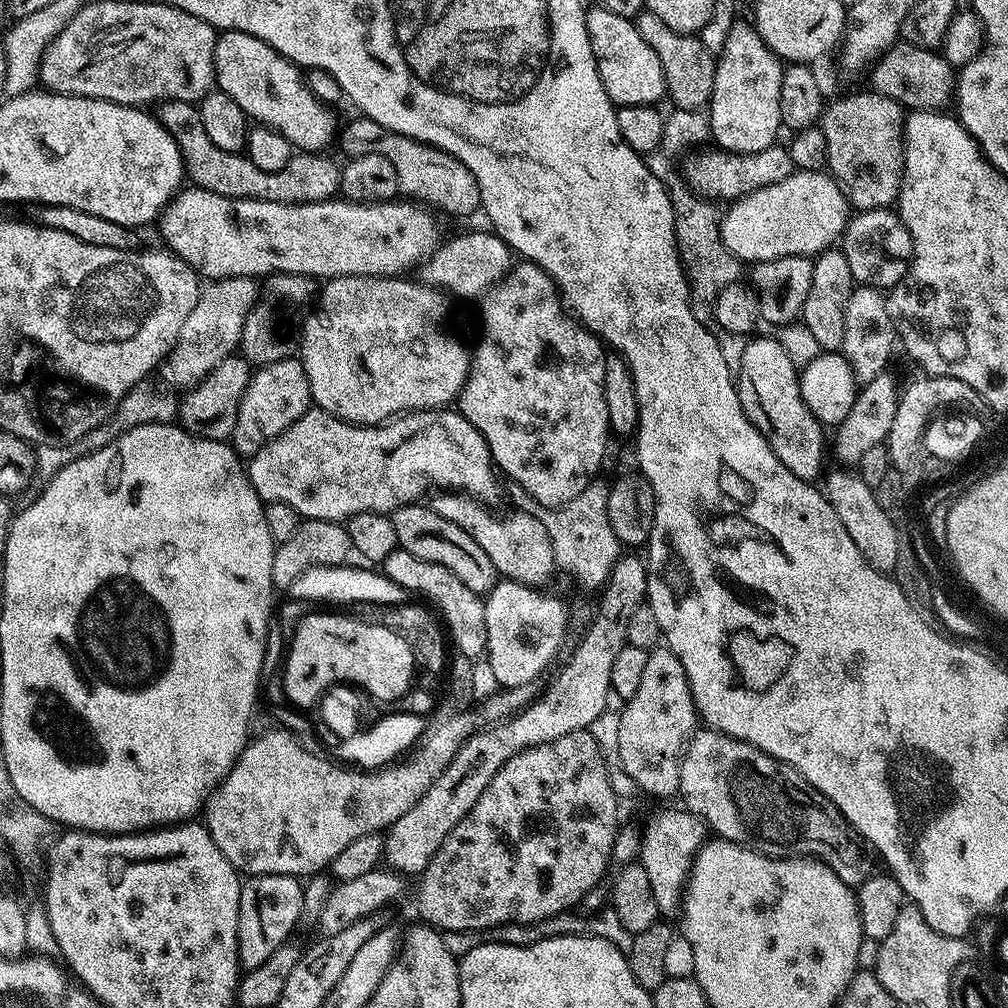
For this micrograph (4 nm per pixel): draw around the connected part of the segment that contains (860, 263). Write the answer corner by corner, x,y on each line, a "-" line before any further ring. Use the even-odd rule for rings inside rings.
891,207
875,208
869,212
857,211
844,230
842,251
846,254
846,262
850,262
853,281
866,288
891,290
908,273
908,266
912,263
912,239
899,215

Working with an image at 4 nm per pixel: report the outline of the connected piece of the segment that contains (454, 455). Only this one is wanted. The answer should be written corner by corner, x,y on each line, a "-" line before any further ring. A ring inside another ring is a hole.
309,410
305,412
302,418
298,418
294,421
294,423
286,430
282,430
282,434
278,434
278,438
274,438
270,442
266,442
266,446
262,446
262,450
258,450
252,457
250,457
247,461
246,467
250,482
254,486
254,490
257,494
260,495
261,500
265,502
271,502
274,500
277,500
278,502
286,502
286,506
294,506
294,510
300,513
301,517
309,520
335,520
337,522
347,521
349,516
362,514
363,512
382,512
385,514
391,514
402,506
415,504
421,499
420,495
427,490
428,480
433,484
433,489
463,490
465,493
480,498
485,495
483,492
488,492
495,486
497,476
497,473
494,471
492,455
488,449
487,442
482,438
482,434
478,434
476,427
474,427
469,420
460,415
459,411
456,410
409,412
375,426
345,424
343,420
339,420
337,416
332,416
328,412

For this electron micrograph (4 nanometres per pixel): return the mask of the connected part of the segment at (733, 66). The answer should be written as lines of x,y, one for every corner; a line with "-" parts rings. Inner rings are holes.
733,24
724,43
724,50
719,53
714,90
706,111
712,127
711,139
717,140
720,143
717,145
723,151
754,154
775,145
778,140
776,135
782,132
780,99
785,65
779,56
764,47
755,27
745,24

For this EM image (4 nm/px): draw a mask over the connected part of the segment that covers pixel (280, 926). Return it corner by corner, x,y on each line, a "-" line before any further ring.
286,874
248,876
240,885
238,898
238,954
241,969
262,966
278,946
289,943
296,923
301,923
304,911
304,884

